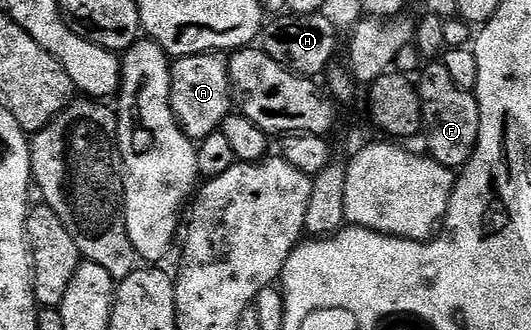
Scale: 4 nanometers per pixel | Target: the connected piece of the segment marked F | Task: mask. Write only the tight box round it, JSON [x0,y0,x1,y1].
[417,63,480,171]

